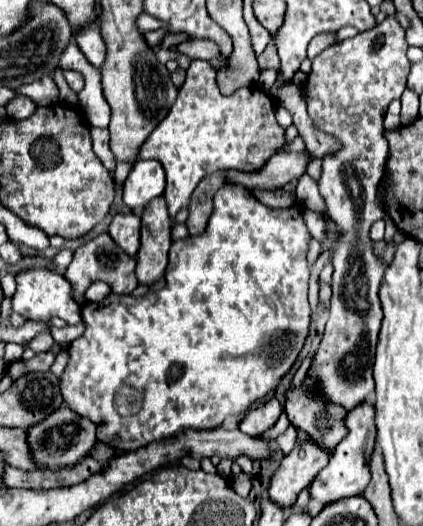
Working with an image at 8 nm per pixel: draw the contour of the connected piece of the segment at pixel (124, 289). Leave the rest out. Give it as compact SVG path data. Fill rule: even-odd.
M101 233L97 237L93 237L91 241L87 241L85 245L81 245L75 255L71 265L65 271L65 277L69 279L69 283L73 285L73 297L77 303L85 303L85 291L93 281L105 281L111 285L113 293L131 293L137 287L137 279L135 279L135 259L125 255L123 251L117 249L117 245L111 241L111 237L107 233Z

